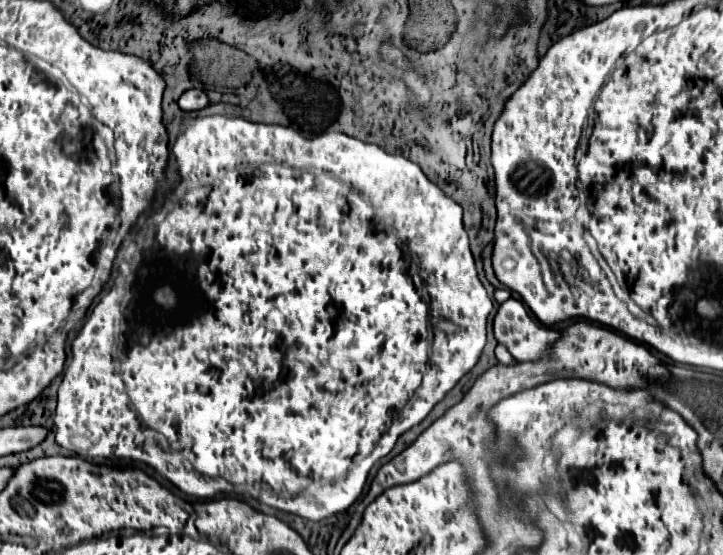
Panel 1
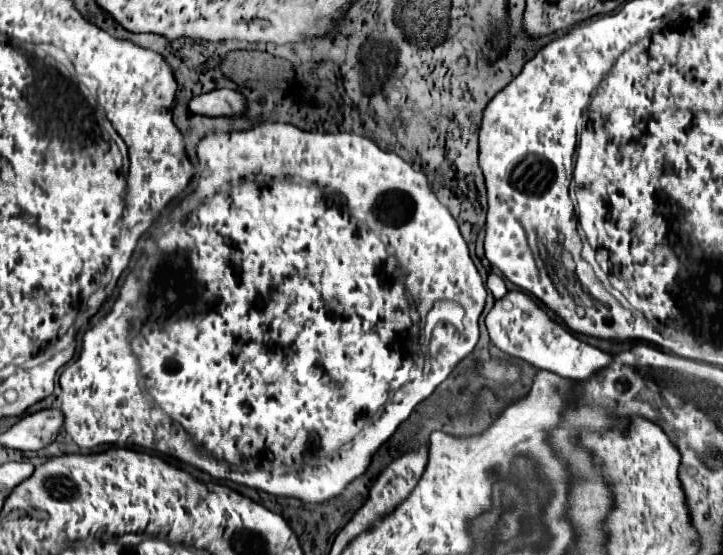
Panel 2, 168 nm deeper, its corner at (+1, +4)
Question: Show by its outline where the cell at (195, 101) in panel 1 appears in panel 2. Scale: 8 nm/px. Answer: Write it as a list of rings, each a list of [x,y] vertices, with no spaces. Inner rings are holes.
[[[213,90],[201,96],[195,96],[189,102],[193,114],[203,116],[245,116],[247,98],[237,90]]]

